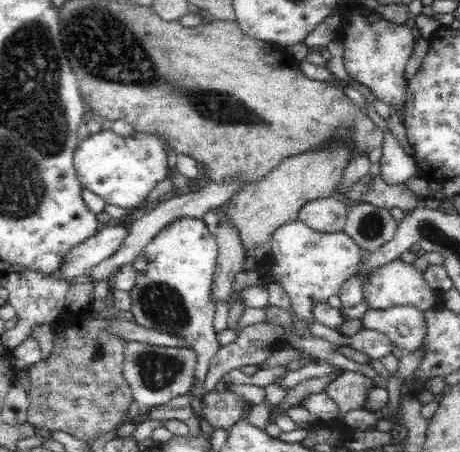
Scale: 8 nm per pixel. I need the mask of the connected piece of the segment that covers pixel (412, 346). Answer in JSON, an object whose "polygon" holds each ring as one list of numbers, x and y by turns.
{"polygon":[[412,306,388,308,388,310,366,310,360,316,364,330,384,332,394,348,400,348,404,354,414,354,422,350,426,342,426,324,422,322,422,312]]}

